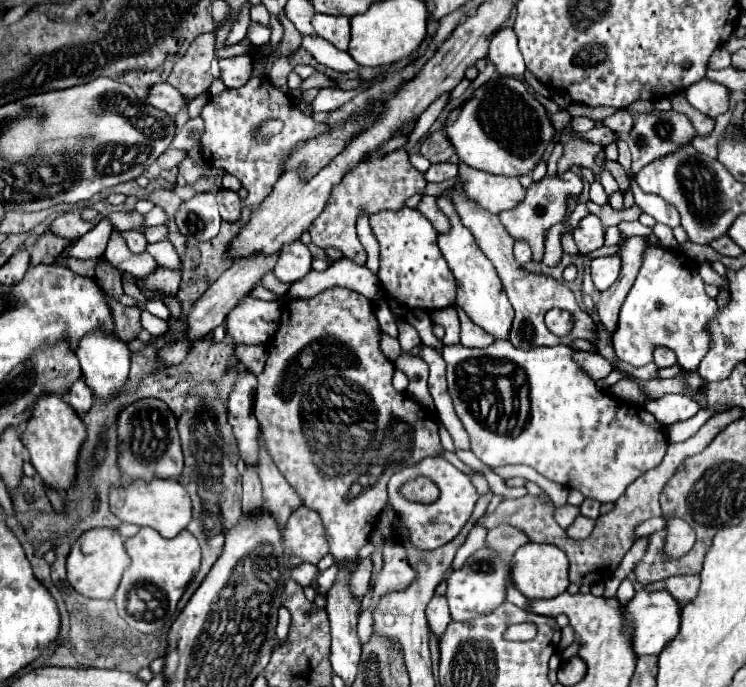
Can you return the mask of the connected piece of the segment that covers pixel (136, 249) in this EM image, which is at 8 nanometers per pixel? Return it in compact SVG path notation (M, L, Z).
M132 228L132 230L124 230L120 232L120 236L126 240L126 246L130 248L130 252L134 254L140 254L146 250L146 236L144 236L144 230L142 228Z

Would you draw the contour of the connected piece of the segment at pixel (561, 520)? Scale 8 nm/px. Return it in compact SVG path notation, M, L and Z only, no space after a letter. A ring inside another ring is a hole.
M566 504L566 506L562 506L562 508L556 508L554 510L554 520L566 530L572 522L574 522L574 518L580 514L580 508L576 508L576 506L570 506L570 504Z

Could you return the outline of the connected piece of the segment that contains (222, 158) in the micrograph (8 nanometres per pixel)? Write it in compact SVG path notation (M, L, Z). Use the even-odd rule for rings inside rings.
M258 46L252 50L254 64L260 68L252 70L250 80L242 88L228 88L218 96L212 96L208 104L202 108L202 120L204 120L204 134L202 134L202 156L206 164L214 168L222 168L228 174L236 176L242 186L248 190L248 196L244 200L246 208L256 210L258 204L266 198L268 192L272 192L272 186L276 184L280 176L280 166L288 150L292 150L296 144L318 136L320 132L328 130L328 124L318 124L310 116L302 114L298 108L292 106L286 94L276 90L270 80L262 76L262 66L272 54L270 46ZM266 120L282 120L284 128L280 134L268 136L264 140L256 138L256 130Z

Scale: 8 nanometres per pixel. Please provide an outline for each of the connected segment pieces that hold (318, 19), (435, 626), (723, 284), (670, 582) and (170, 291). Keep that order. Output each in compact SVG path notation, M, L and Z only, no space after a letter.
M314 14L312 26L314 26L316 34L326 38L330 44L348 44L350 42L350 18L348 16Z
M434 596L426 608L426 618L428 618L428 624L430 624L430 630L436 634L436 636L442 636L446 626L450 624L450 610L448 610L448 602L446 602L446 596Z
M702 262L702 264L700 264L700 276L702 276L702 280L704 280L706 284L712 284L712 286L716 286L716 288L728 288L728 282L722 280L722 278L714 272L714 268L710 266L710 262Z
M672 576L662 581L649 584L645 589L648 591L667 590L672 592L674 600L678 600L681 608L684 608L692 596L696 596L696 588L700 586L700 576Z
M158 266L152 274L148 274L144 278L136 278L136 286L148 300L154 300L160 294L176 296L178 286L180 286L180 272Z

